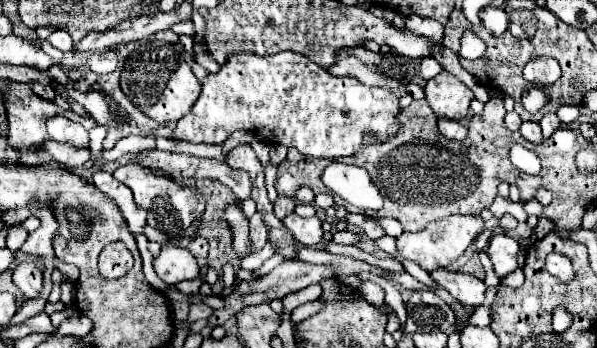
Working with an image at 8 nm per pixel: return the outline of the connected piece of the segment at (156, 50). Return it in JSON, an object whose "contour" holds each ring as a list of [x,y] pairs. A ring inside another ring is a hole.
{"contour":[[[145,41],[137,45],[123,65],[119,83],[127,99],[139,105],[141,113],[155,119],[161,125],[187,115],[201,93],[201,83],[193,75],[185,59],[185,53],[177,49],[177,43],[165,41]]]}

